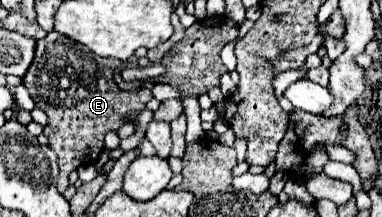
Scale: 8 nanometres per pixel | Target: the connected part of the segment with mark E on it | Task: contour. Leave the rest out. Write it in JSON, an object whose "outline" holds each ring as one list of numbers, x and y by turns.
{"outline":[[56,31,36,41,32,67,22,81,30,97,36,101,36,107,48,115,44,135,48,137,48,145,54,149,60,161,60,193,68,189,68,175,74,169,94,163,100,157,104,149,104,135,108,131,118,131,126,123,126,117,138,117,152,99,148,89,120,91,114,83,114,71,118,65,120,61,100,59,98,55,92,55,88,47,80,47,80,43]]}

